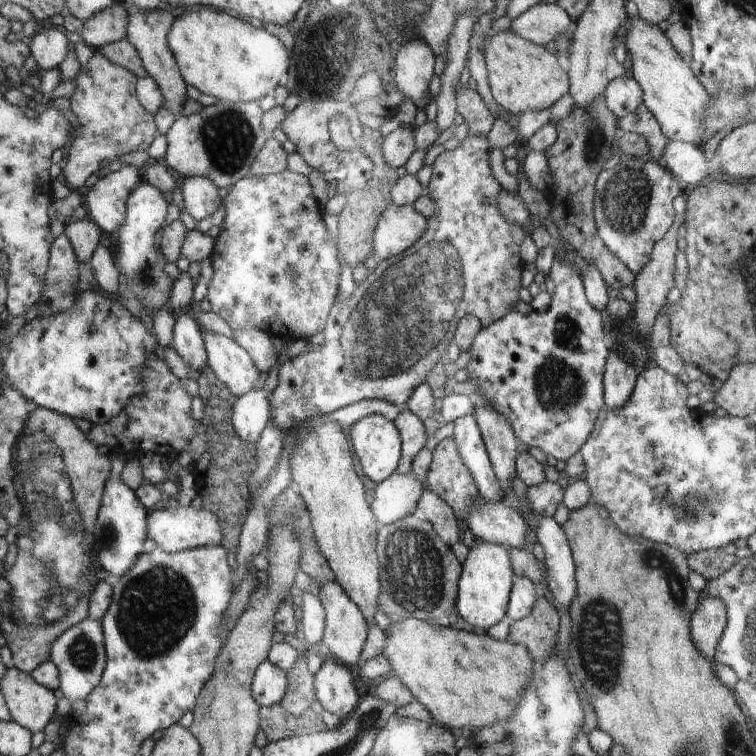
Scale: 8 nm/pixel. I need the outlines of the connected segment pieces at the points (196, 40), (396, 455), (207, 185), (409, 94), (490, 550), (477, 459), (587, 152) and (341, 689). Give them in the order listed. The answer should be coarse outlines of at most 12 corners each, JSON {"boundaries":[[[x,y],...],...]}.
{"boundaries":[[[212,8],[177,13],[168,46],[188,86],[260,101],[290,54]],[[368,415],[351,426],[363,472],[380,484],[397,470],[400,432]],[[186,177],[180,190],[194,220],[215,218],[222,201],[216,184]],[[424,40],[395,54],[396,89],[414,104],[426,98],[435,54]],[[479,540],[456,610],[486,632],[507,616],[515,577],[504,545]],[[473,414],[454,421],[460,460],[488,502],[505,502]],[[604,95],[551,120],[544,152],[562,238],[607,286],[635,274],[594,220],[595,182],[616,152]],[[328,657],[314,675],[324,710],[343,721],[360,697],[351,668]]]}

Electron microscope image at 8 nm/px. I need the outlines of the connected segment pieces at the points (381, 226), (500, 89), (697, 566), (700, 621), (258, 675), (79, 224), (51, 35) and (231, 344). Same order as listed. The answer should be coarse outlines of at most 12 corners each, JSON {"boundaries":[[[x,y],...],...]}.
{"boundaries":[[[393,202],[374,229],[374,255],[393,259],[427,229],[412,205]],[[512,30],[483,42],[494,102],[512,115],[569,92],[550,47]],[[724,547],[688,553],[688,566],[707,581],[736,561]],[[702,592],[690,634],[712,658],[728,624],[726,604]],[[266,659],[256,668],[252,696],[259,708],[282,702],[286,673]],[[88,218],[65,223],[65,234],[81,262],[99,245],[100,228]],[[48,25],[30,38],[37,69],[62,64],[69,34]],[[203,328],[207,364],[234,393],[256,389],[260,372],[235,341]]]}

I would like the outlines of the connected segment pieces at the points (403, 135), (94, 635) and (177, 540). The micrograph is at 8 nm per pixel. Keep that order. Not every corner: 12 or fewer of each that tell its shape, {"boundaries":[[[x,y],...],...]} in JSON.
{"boundaries":[[[413,127],[385,136],[381,147],[392,168],[405,166],[416,150]],[[86,616],[52,644],[60,695],[86,700],[107,661],[101,620]],[[162,504],[147,514],[147,538],[164,552],[223,545],[206,508]]]}

